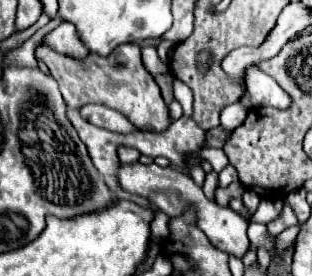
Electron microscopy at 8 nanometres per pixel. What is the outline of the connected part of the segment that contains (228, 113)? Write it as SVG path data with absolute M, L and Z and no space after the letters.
M235 102L221 112L221 126L227 130L235 130L237 126L243 124L245 116L247 116L247 112L243 112L243 106L239 102Z

